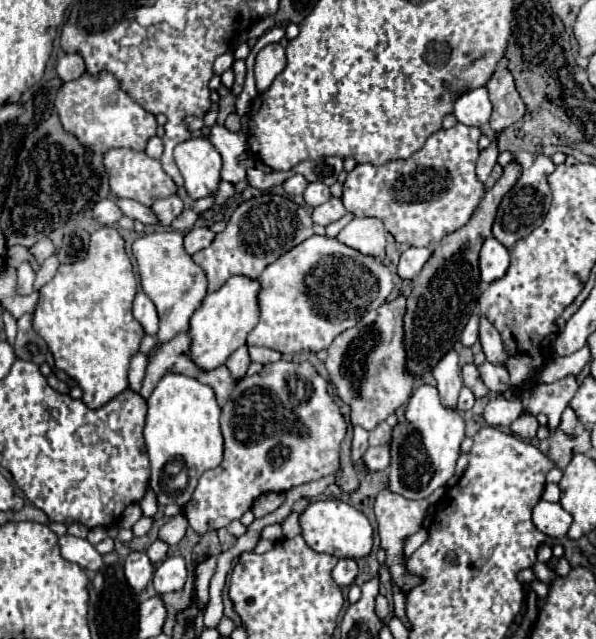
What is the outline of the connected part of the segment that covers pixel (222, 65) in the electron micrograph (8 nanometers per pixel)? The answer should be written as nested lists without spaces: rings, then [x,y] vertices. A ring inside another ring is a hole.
[[[230,50],[224,52],[224,54],[220,54],[220,56],[216,58],[216,62],[214,62],[214,72],[216,72],[216,74],[222,74],[222,72],[230,70],[230,68],[232,68],[232,62],[234,62],[234,54],[232,54]]]

